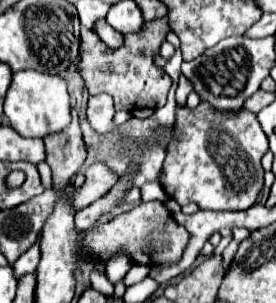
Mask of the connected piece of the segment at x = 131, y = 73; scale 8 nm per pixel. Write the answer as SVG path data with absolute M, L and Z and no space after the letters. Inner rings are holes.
M154 19L146 23L146 31L142 35L126 35L122 47L110 49L106 43L94 35L88 27L82 27L82 41L80 41L80 61L76 71L84 79L84 85L90 95L98 93L112 93L116 109L134 111L140 107L160 109L166 103L166 95L172 87L172 79L154 63L154 57L160 53L160 45L166 41L170 33L168 19Z

